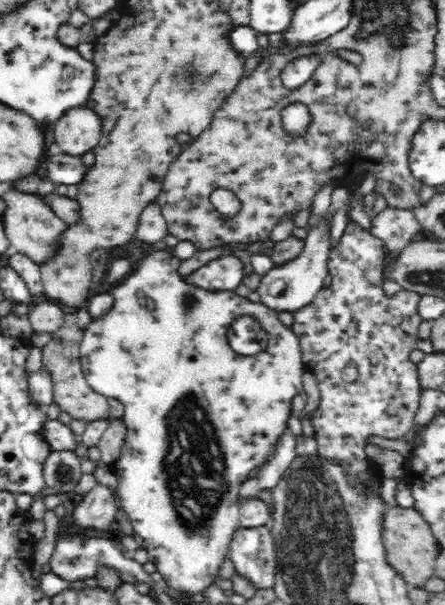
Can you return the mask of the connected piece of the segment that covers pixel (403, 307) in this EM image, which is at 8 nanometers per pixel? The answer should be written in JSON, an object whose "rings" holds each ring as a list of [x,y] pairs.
{"rings":[[[350,220],[338,244],[333,246],[328,252],[328,273],[332,277],[330,286],[319,290],[319,294],[315,296],[311,304],[294,311],[292,313],[294,321],[290,326],[299,339],[305,369],[315,375],[321,395],[319,407],[311,416],[311,423],[315,430],[314,438],[318,447],[317,456],[327,459],[328,461],[335,462],[343,471],[344,477],[348,482],[350,482],[353,489],[358,490],[360,493],[367,492],[372,494],[382,494],[381,482],[383,482],[383,480],[381,480],[381,474],[377,474],[380,466],[373,459],[369,460],[369,456],[367,456],[365,448],[367,448],[369,440],[371,440],[371,438],[375,438],[375,436],[377,436],[377,438],[385,438],[385,440],[398,440],[404,438],[408,433],[411,433],[411,428],[415,426],[415,420],[418,414],[418,409],[420,408],[420,401],[424,390],[419,372],[415,370],[415,368],[417,368],[417,364],[414,364],[409,359],[411,350],[418,348],[417,339],[419,334],[417,332],[419,332],[418,326],[422,321],[416,311],[419,294],[403,290],[402,288],[396,294],[393,294],[393,296],[387,296],[384,293],[382,288],[383,280],[380,275],[383,250],[385,250],[385,246],[381,240],[375,238],[371,232],[363,229],[363,227],[360,227],[357,223]]]}

